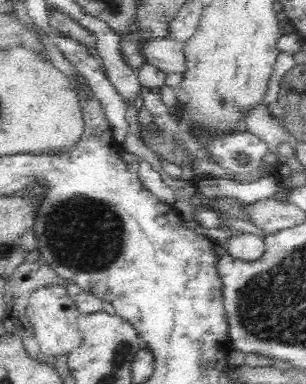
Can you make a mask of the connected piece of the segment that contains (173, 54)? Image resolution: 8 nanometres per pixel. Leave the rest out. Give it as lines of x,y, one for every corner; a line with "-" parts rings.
153,38
144,45
148,63
165,73
177,73
183,77
186,70
184,42
169,38

